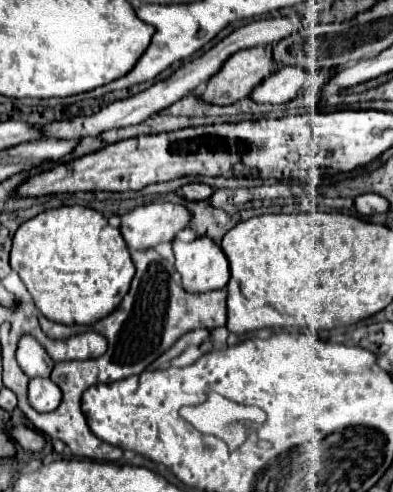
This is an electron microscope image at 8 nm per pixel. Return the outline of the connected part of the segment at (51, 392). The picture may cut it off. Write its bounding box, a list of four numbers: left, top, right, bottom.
[28,378,62,412]

